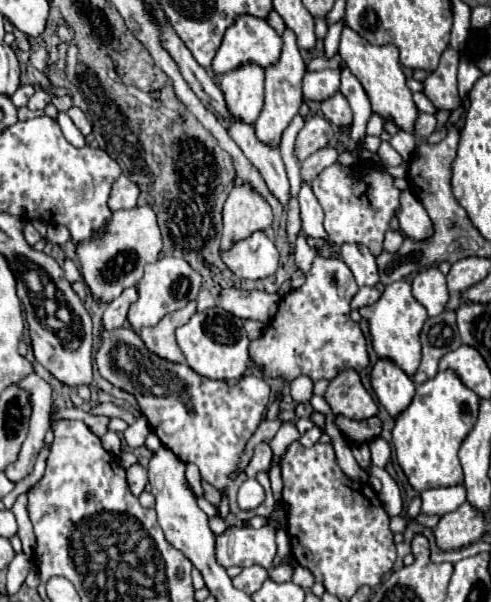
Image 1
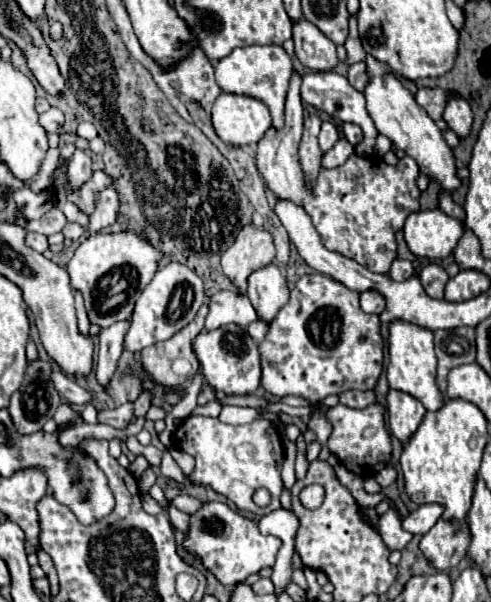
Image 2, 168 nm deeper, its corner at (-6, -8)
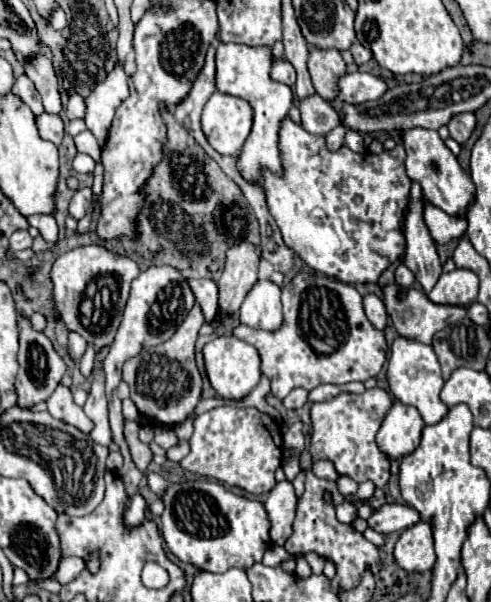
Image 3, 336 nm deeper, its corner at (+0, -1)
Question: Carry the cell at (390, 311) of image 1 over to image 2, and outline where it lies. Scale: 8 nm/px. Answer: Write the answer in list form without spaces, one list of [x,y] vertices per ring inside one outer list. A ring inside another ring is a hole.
[[[392,320],[388,328],[388,382],[390,388],[408,392],[424,404],[426,410],[438,410],[444,394],[436,386],[436,354],[432,344],[432,330],[412,324],[408,320]]]

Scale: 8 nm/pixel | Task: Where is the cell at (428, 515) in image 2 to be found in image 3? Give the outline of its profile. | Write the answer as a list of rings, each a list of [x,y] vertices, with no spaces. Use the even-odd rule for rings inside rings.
[[[386,503],[370,515],[368,527],[386,535],[386,533],[394,533],[394,531],[404,531],[418,521],[420,521],[420,515],[410,505]]]

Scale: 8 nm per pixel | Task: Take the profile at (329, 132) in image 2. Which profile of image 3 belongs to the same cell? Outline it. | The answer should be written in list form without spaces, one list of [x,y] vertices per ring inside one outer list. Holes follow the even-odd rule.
[[[318,93],[298,101],[302,115],[302,127],[314,135],[328,135],[336,127],[336,109],[324,101]]]

